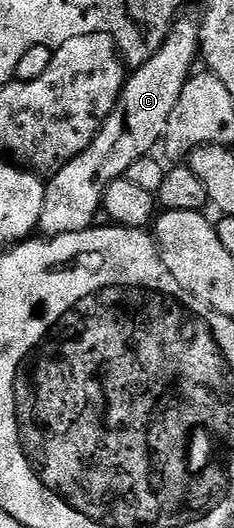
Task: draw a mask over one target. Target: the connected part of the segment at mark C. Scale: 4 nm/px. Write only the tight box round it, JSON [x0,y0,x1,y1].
[38,16,200,238]

